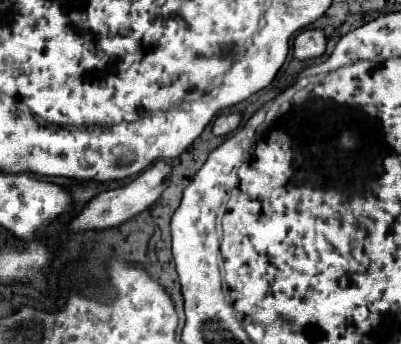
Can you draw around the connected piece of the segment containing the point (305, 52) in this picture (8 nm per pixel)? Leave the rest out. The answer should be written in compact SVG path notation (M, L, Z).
M303 30L293 40L293 56L297 60L319 58L325 52L325 34L321 30Z

